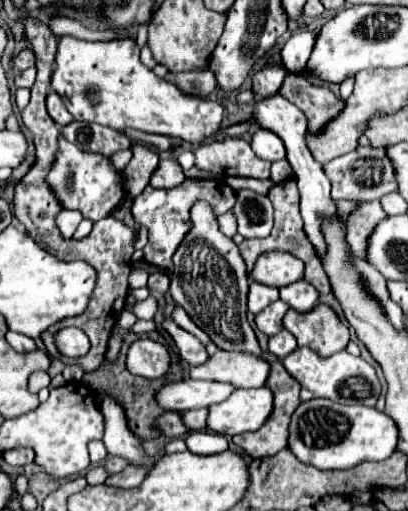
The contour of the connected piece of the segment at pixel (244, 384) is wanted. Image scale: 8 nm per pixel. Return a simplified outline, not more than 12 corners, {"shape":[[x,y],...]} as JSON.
{"shape":[[218,350],[190,378],[260,388],[270,362],[248,352]]}

